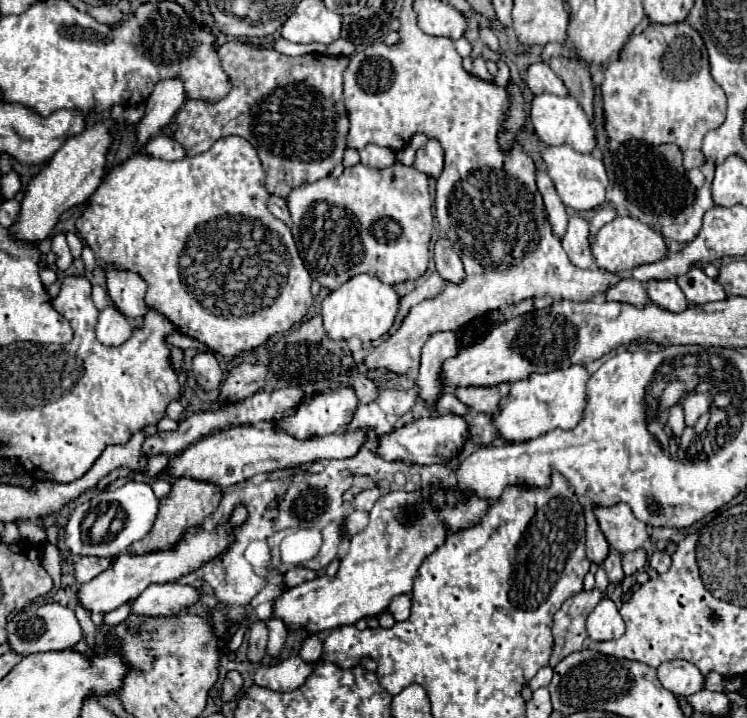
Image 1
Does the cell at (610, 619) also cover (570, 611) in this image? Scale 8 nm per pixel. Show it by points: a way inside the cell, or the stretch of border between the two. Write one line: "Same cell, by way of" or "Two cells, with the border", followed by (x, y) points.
Two cells, with the border (589, 642), (586, 629), (587, 618), (601, 600), (611, 597)

